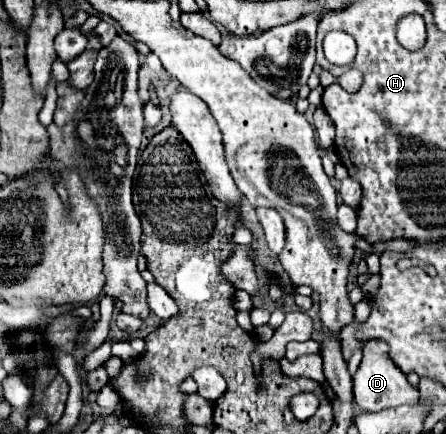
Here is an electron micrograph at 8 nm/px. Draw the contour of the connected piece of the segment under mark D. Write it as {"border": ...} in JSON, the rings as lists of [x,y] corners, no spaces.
{"border":[[[372,340],[364,348],[364,358],[354,374],[354,402],[368,412],[378,412],[386,408],[396,408],[402,404],[418,404],[418,388],[410,386],[406,374],[386,356],[386,344]]]}

